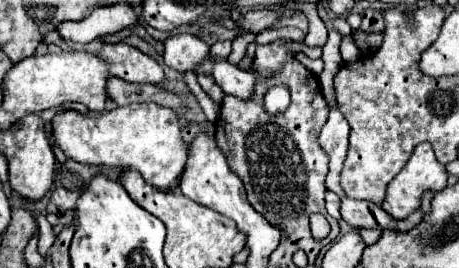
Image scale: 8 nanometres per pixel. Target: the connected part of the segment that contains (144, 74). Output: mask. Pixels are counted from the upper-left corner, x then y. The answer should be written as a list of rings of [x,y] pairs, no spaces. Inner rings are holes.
[[[102,44],[98,56],[108,62],[112,76],[126,82],[160,84],[164,80],[164,72],[158,62],[130,44]]]

